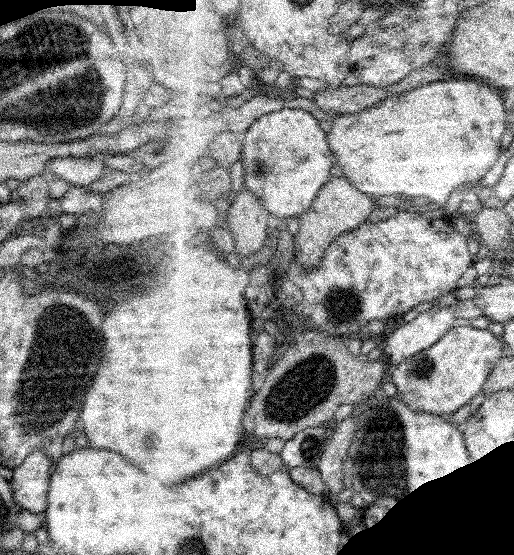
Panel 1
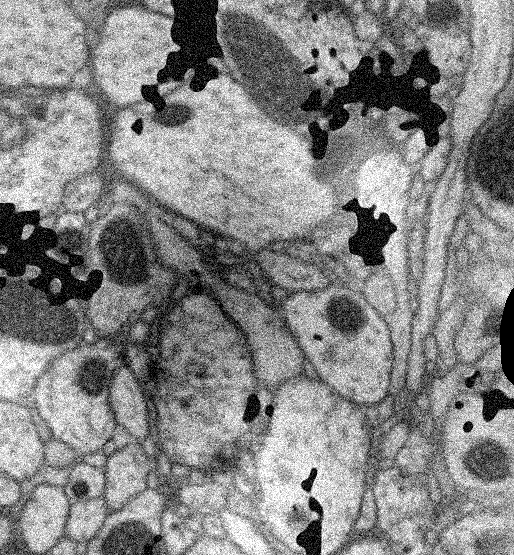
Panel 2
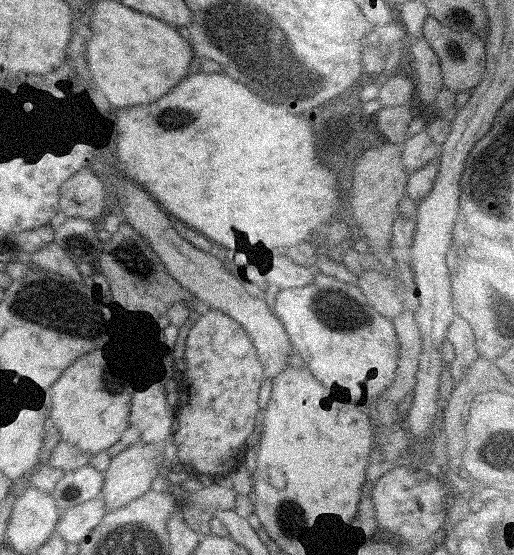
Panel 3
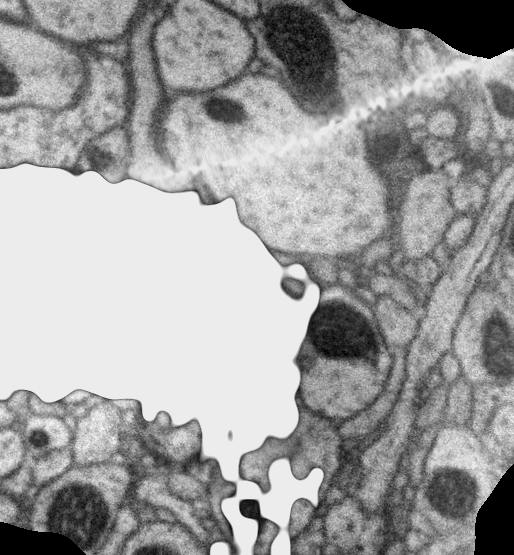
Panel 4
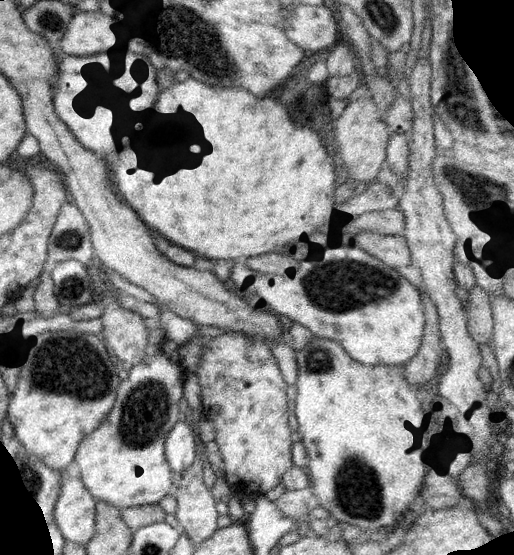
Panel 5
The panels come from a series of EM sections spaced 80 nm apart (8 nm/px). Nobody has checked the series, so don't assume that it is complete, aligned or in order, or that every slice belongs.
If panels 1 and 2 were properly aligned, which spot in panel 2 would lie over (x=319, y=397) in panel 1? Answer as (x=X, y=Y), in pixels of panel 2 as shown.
(x=111, y=268)

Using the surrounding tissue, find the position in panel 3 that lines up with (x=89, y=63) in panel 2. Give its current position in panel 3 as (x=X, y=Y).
(x=71, y=47)

